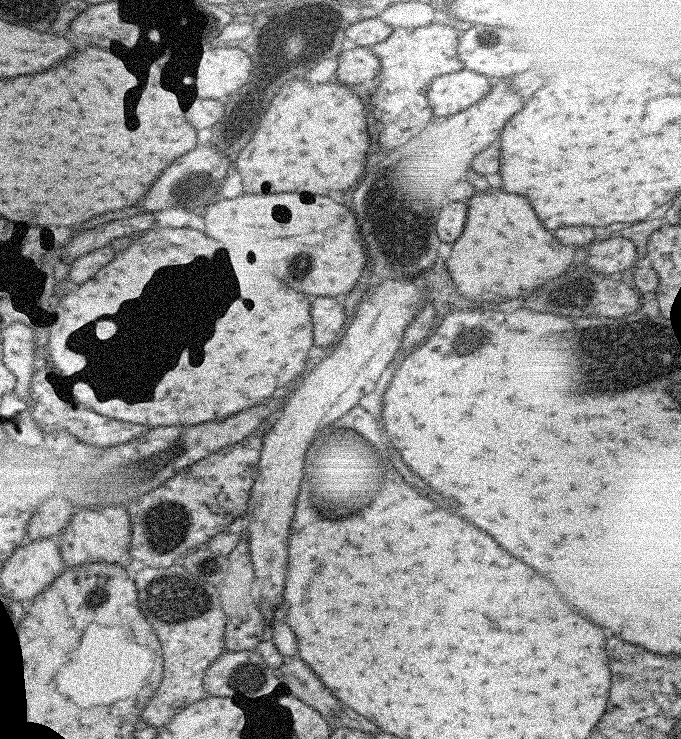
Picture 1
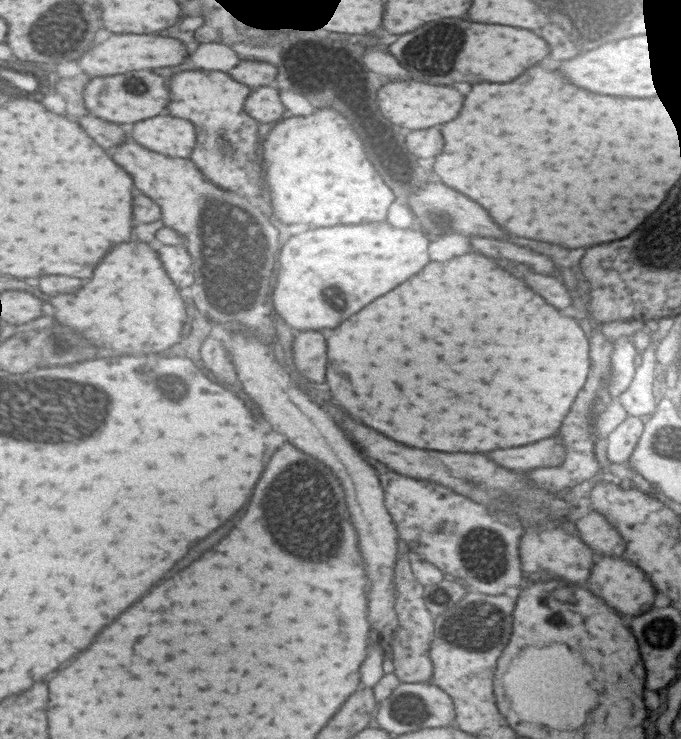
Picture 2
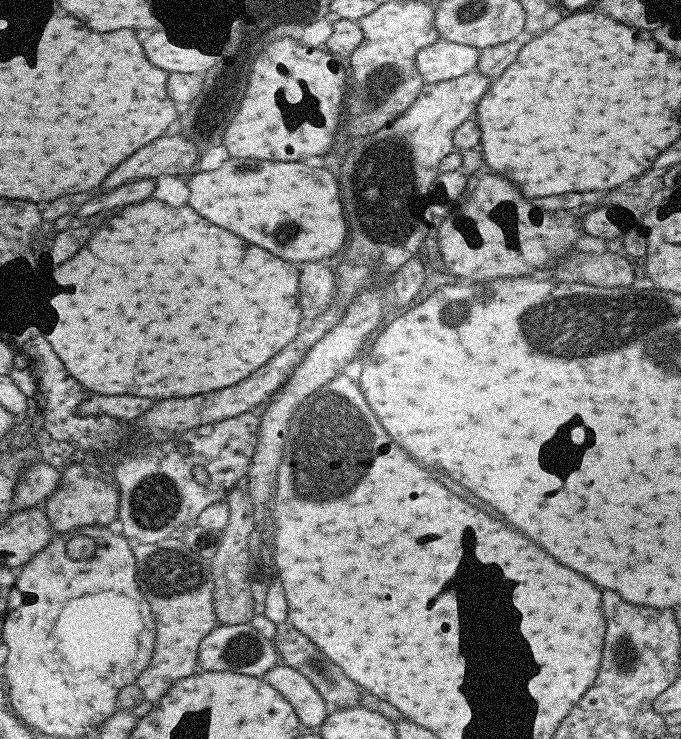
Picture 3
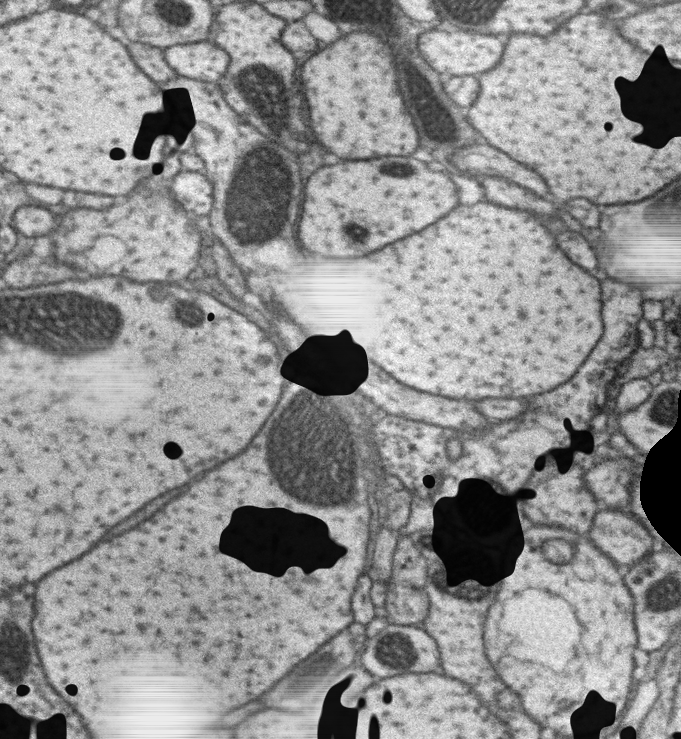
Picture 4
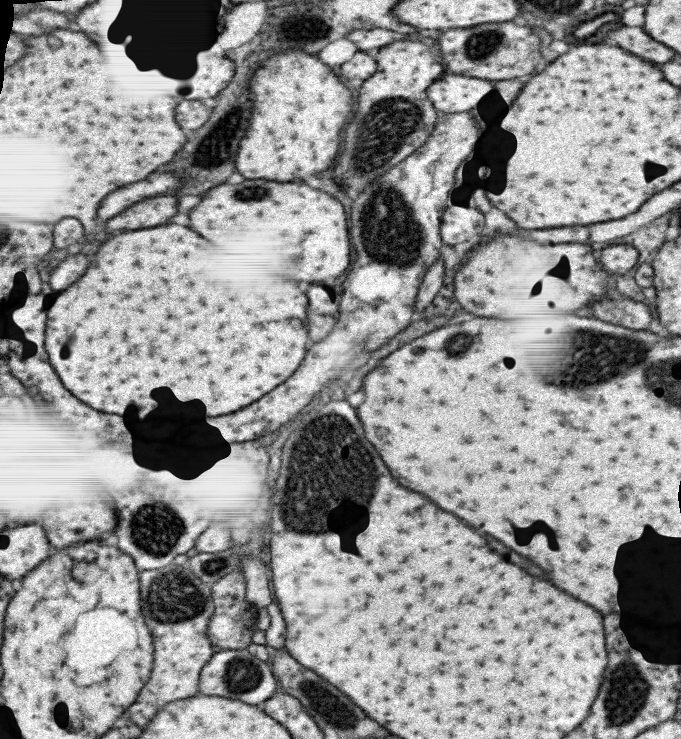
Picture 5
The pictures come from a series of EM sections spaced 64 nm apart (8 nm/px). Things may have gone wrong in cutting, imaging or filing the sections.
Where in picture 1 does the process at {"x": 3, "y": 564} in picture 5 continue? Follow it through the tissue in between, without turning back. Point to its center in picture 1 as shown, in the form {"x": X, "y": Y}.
{"x": 31, "y": 572}

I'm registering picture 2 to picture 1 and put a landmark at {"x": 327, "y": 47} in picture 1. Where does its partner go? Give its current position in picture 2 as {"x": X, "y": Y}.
{"x": 295, "y": 84}

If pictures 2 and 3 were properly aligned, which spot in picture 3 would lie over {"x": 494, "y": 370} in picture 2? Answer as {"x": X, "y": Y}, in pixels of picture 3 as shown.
{"x": 134, "y": 318}

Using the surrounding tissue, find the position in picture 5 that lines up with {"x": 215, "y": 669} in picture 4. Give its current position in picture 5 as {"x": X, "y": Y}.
{"x": 423, "y": 700}

